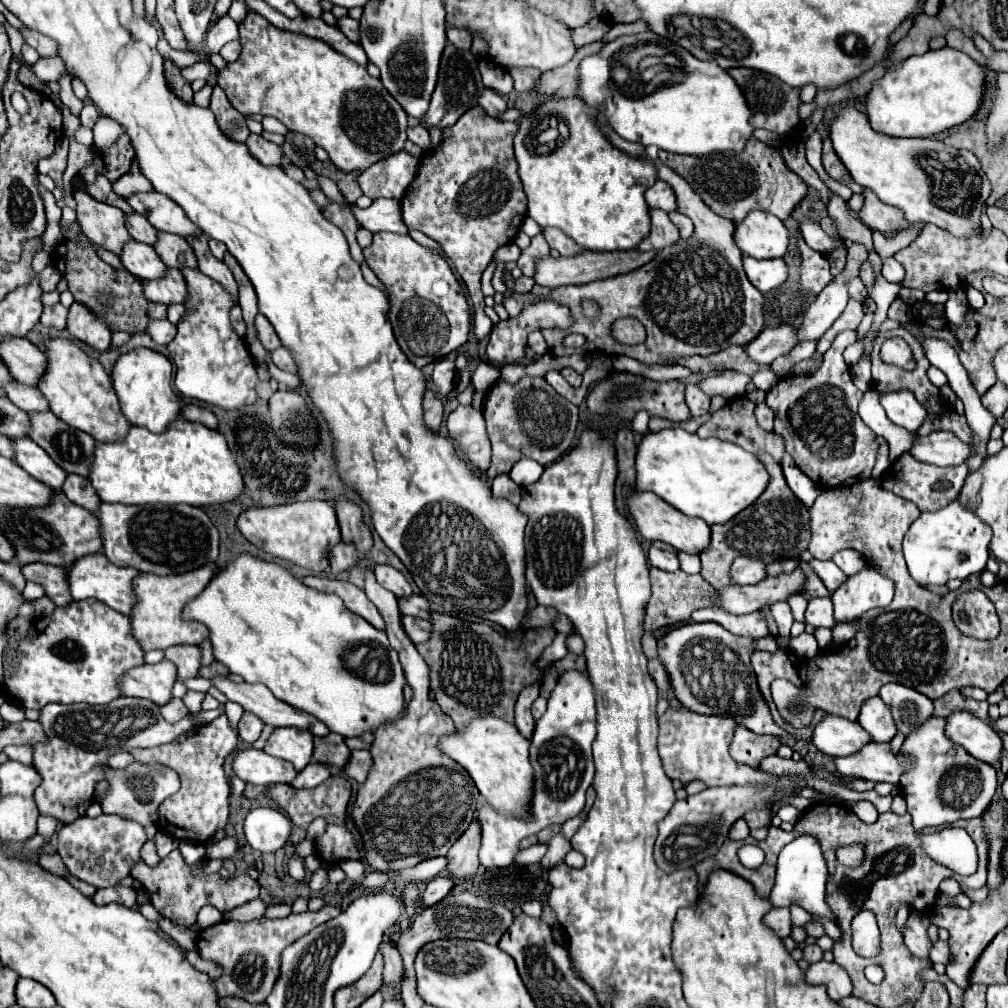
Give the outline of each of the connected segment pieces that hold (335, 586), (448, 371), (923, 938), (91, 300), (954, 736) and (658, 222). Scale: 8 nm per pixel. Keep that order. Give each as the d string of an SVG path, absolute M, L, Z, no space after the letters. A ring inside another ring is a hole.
M306 576L302 580L306 586L318 590L318 592L326 592L326 594L336 594L338 598L342 598L342 602L346 604L346 608L350 608L354 614L362 616L364 620L368 620L374 628L384 630L384 618L380 616L378 608L366 598L364 590L356 588L350 582L344 580L330 580L330 578L318 578L318 576Z
M438 360L436 362L432 380L434 380L434 384L442 396L448 396L454 390L454 376L456 376L454 362L450 362L450 360Z
M912 912L904 926L904 944L914 956L922 960L930 960L928 952L932 948L932 942L928 940L928 934L926 934L928 926L930 926L930 918L924 912Z
M62 240L52 254L54 266L60 270L62 278L68 282L68 290L72 292L74 300L87 306L94 314L104 320L104 324L114 332L114 330L124 330L128 334L138 334L144 332L148 322L154 318L166 318L166 306L164 304L154 304L146 300L142 292L142 282L134 278L126 270L116 270L102 262L96 252L86 252L86 248L76 246L70 240ZM98 292L108 292L110 296L116 296L114 306L105 309L99 302Z
M956 710L946 718L946 736L982 762L996 764L1000 760L1000 736L986 722L978 720L966 710Z
M650 210L650 218L652 218L652 226L650 226L650 234L636 246L636 250L646 252L646 250L662 250L666 246L672 246L680 234L678 228L670 222L666 212L654 212Z

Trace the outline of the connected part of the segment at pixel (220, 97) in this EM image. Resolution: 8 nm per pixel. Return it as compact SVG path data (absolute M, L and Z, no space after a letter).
M214 86L210 110L214 112L216 122L218 122L220 130L224 132L224 136L228 136L234 142L246 142L250 130L244 122L244 116L238 110L234 110L234 106L226 100L226 94L218 86Z

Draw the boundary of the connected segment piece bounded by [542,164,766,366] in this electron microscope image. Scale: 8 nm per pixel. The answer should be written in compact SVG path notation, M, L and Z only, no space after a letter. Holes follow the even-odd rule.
M658 164L658 178L666 180L674 188L678 212L690 216L696 226L694 234L686 240L686 244L678 242L672 246L672 250L662 250L660 258L654 258L650 264L634 272L582 286L560 286L544 296L568 306L574 320L574 324L564 330L542 330L544 340L554 356L570 354L570 348L552 348L554 342L562 342L562 338L570 332L586 336L588 346L584 346L582 352L602 350L610 356L630 356L646 366L668 364L674 358L686 356L710 356L734 344L750 344L762 332L766 324L764 296L744 274L742 252L734 242L736 224L714 214L690 188L690 184L668 166ZM698 266L704 266L700 276L696 270ZM582 298L592 298L600 304L598 320L590 320L582 314ZM626 316L632 316L644 324L646 340L642 344L626 346L612 338L610 326L618 318Z

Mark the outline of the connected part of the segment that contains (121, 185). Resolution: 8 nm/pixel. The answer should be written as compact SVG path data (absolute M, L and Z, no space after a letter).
M136 160L132 162L132 168L120 180L114 182L114 192L118 192L124 198L130 198L136 192L152 192L152 190L154 188L150 180L140 172L140 166Z

